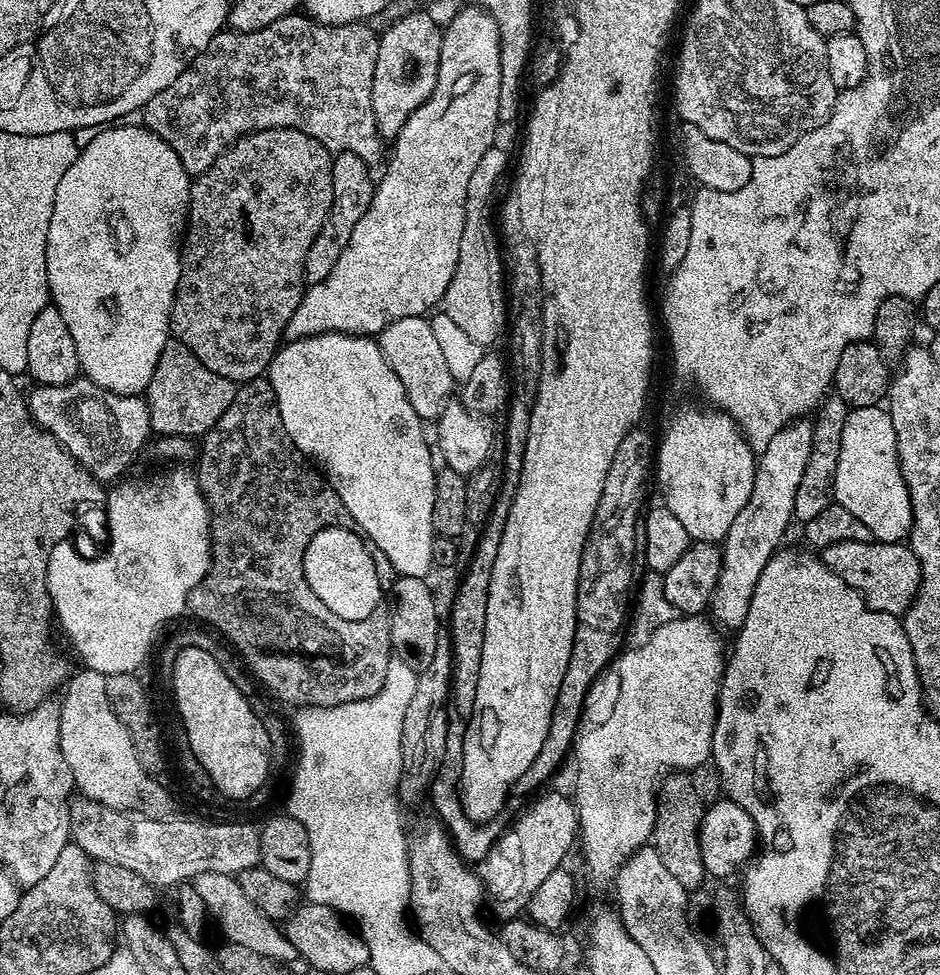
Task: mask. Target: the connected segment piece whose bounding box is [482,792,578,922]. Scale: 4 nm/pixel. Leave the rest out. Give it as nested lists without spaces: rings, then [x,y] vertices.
[[[556,792],[544,795],[537,795],[531,801],[533,804],[509,828],[500,837],[497,835],[493,839],[492,849],[484,855],[482,887],[487,907],[488,904],[492,907],[497,921],[515,920],[527,909],[530,894],[538,890],[539,884],[555,868],[565,863],[564,855],[567,854],[572,839],[577,839],[578,813],[575,803]]]

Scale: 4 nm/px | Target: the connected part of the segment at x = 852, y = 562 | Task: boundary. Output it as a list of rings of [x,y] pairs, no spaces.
[[[834,542],[834,546],[822,549],[818,559],[823,567],[842,578],[848,588],[855,588],[869,608],[888,616],[903,617],[920,588],[920,563],[911,547],[904,542]]]

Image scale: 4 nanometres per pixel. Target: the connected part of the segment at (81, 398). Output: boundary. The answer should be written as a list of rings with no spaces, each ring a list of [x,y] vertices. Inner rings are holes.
[[[87,378],[62,386],[41,384],[33,389],[26,396],[32,419],[100,482],[119,481],[152,432],[148,401],[143,395],[114,394]]]

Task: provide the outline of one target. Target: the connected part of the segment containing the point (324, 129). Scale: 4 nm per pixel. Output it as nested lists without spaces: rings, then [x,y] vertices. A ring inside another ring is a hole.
[[[293,14],[278,18],[278,22],[270,22],[270,26],[262,26],[262,30],[253,32],[234,32],[231,30],[221,30],[216,36],[204,47],[203,52],[195,53],[190,62],[185,63],[182,74],[166,86],[150,102],[144,105],[142,109],[143,127],[150,129],[158,138],[162,138],[178,154],[185,170],[188,171],[189,177],[195,178],[207,170],[210,165],[216,161],[220,155],[225,152],[231,144],[241,140],[249,132],[261,132],[267,128],[297,128],[306,133],[310,138],[322,142],[329,152],[335,154],[338,152],[349,152],[358,158],[362,158],[368,165],[375,165],[375,160],[380,156],[380,143],[382,137],[378,126],[374,122],[374,102],[372,101],[372,91],[374,90],[374,62],[378,62],[378,42],[380,37],[377,29],[368,28],[367,23],[359,24],[320,24],[315,18],[307,14]]]

